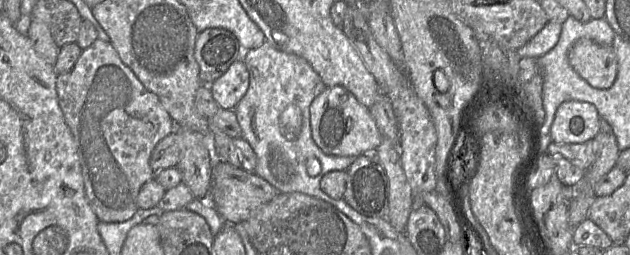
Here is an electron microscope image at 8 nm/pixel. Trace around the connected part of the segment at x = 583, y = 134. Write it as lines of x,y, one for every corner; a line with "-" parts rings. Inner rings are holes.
570,100
557,109
550,129
552,142
557,144
585,143
593,140
601,117
594,105

